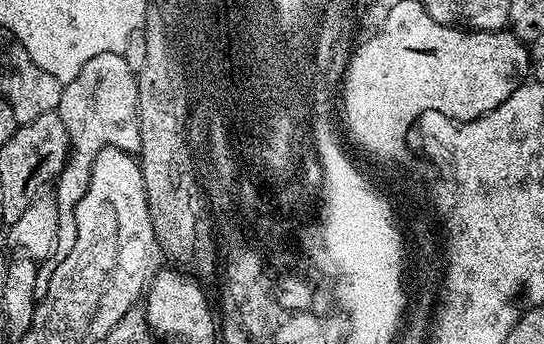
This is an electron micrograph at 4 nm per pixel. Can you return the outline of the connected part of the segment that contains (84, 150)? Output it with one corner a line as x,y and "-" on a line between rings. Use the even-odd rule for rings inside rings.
97,53
93,61
85,63
73,81
63,84
58,112
61,121
65,121
65,133
69,133
71,138
67,166
57,176
56,187
53,188
59,218
59,247
66,249
77,237
75,210
91,183
91,170
101,149
119,147
128,153
140,150
142,137
137,72
129,67
125,57
117,57
117,53

